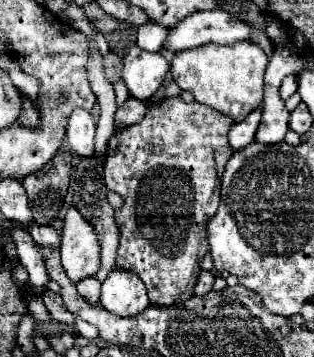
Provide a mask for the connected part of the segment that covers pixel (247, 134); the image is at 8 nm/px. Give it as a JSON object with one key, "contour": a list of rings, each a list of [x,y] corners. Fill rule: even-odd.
{"contour":[[[262,107],[252,111],[244,121],[232,125],[232,129],[228,133],[228,139],[230,139],[230,147],[234,151],[244,149],[246,145],[250,145],[254,141],[254,135],[256,135],[256,129],[260,125],[260,119],[262,119]]]}

